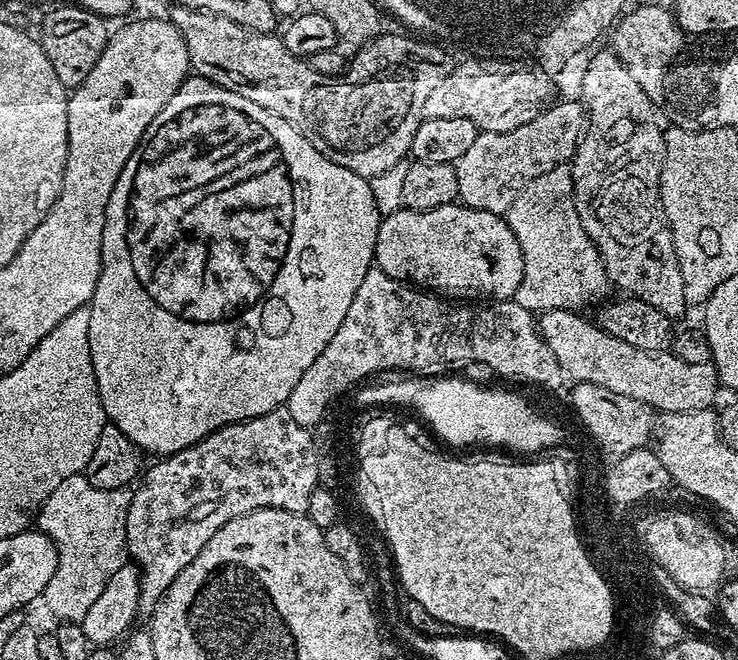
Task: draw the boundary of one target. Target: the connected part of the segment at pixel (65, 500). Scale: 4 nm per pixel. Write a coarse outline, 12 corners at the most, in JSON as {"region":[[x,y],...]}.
{"region":[[83,474],[34,524],[56,544],[42,597],[80,622],[126,563],[128,488]]}

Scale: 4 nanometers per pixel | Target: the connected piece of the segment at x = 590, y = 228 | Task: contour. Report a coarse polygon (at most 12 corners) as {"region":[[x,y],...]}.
{"region":[[611,50],[578,96],[581,226],[621,293],[679,318],[665,129]]}

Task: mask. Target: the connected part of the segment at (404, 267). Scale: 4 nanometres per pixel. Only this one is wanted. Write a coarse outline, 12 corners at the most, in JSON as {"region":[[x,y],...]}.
{"region":[[459,202],[383,217],[374,264],[460,302],[524,277],[504,216]]}

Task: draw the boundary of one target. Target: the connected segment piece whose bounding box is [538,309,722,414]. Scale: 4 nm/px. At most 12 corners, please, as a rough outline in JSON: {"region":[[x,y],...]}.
{"region":[[579,311],[541,312],[565,377],[657,413],[702,412],[715,364],[638,350]]}

